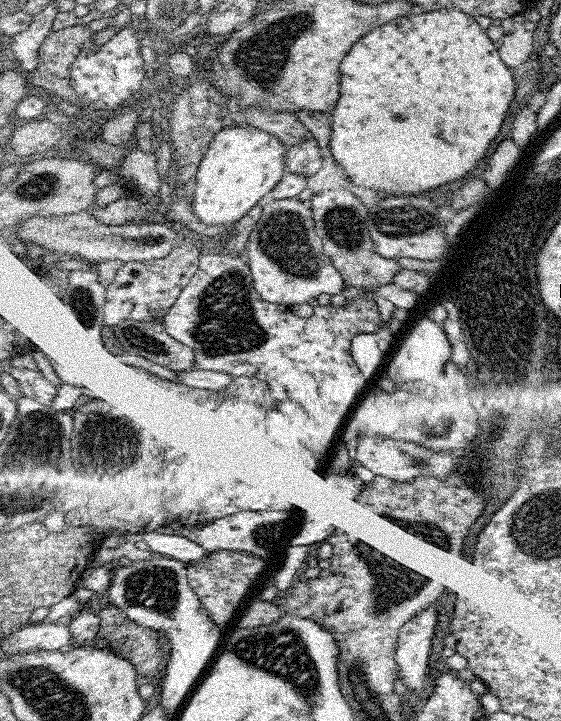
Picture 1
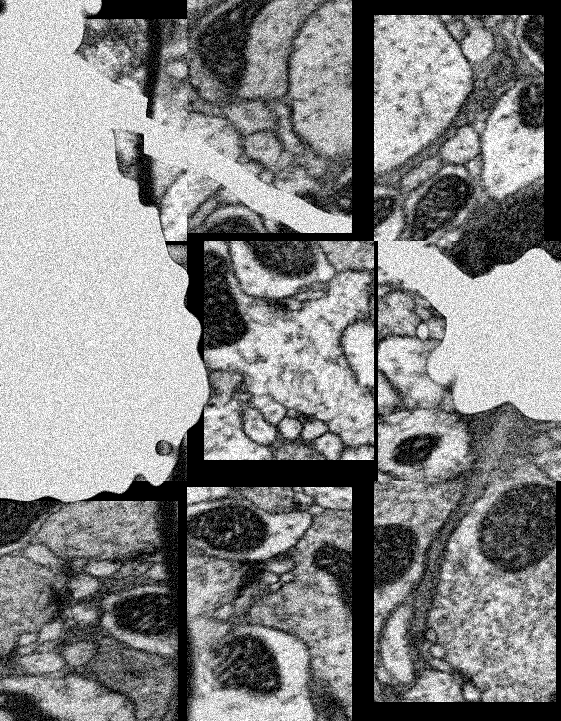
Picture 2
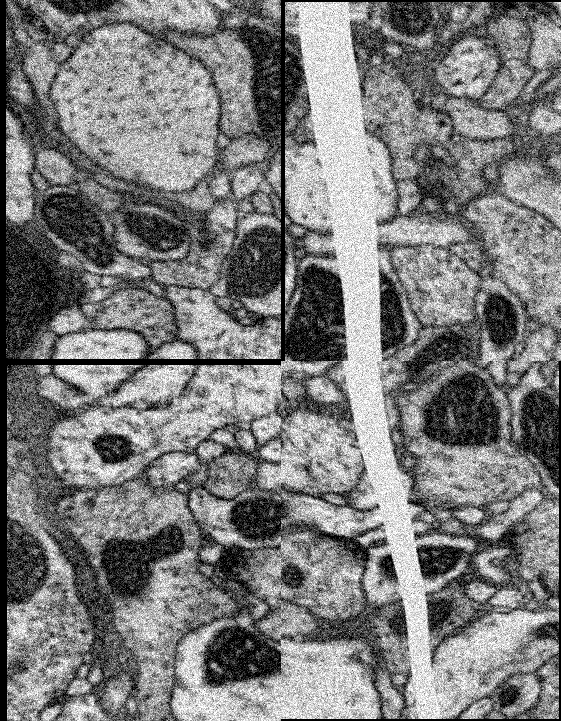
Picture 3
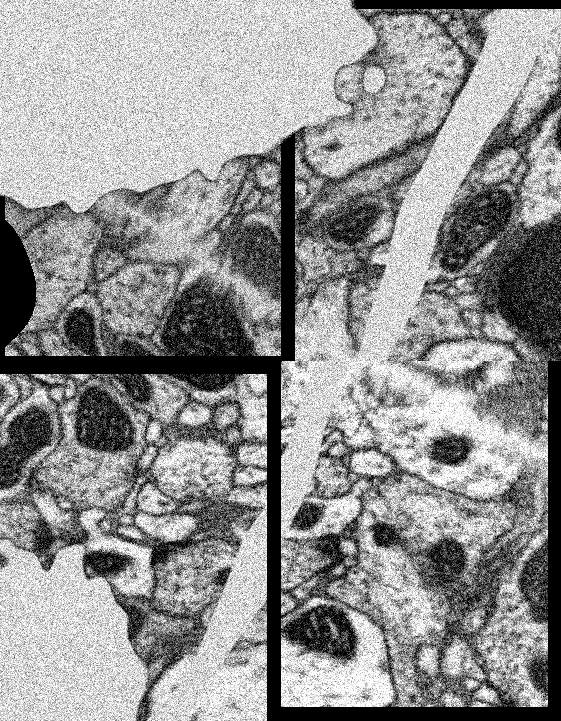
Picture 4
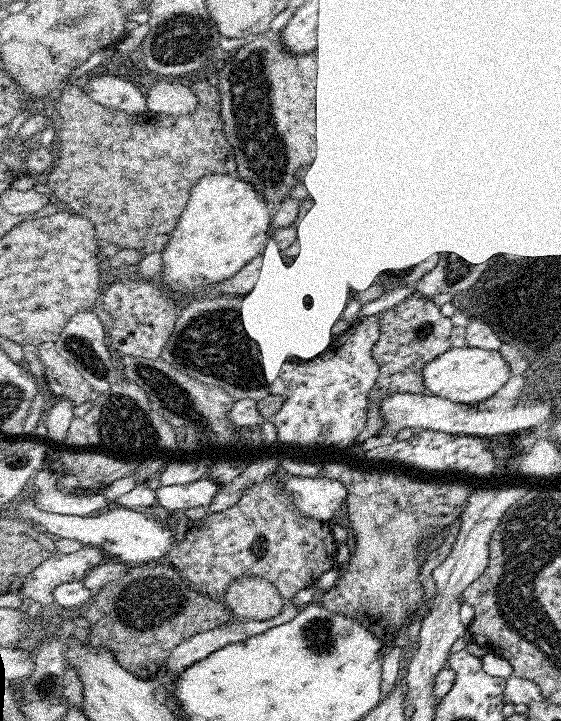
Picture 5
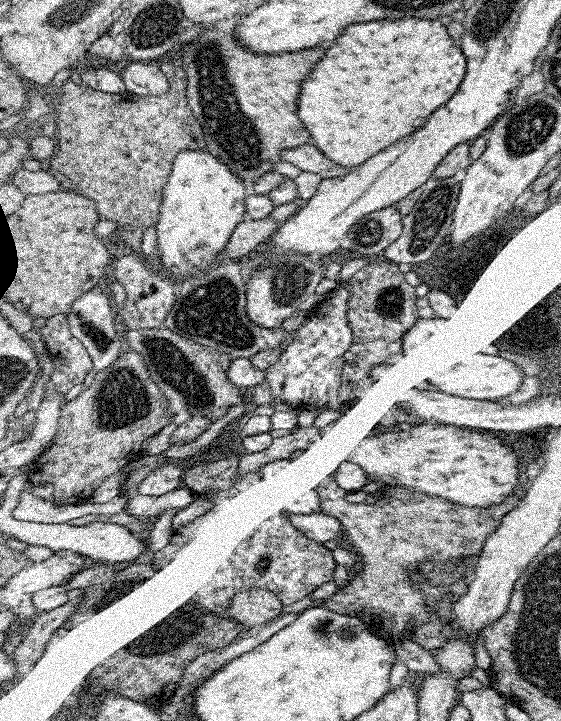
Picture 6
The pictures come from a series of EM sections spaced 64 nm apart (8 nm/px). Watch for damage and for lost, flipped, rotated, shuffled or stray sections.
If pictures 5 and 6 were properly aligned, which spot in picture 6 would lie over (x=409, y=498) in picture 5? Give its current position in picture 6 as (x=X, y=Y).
(x=418, y=534)

